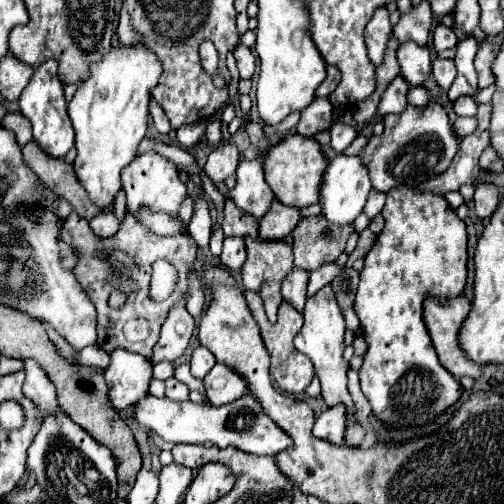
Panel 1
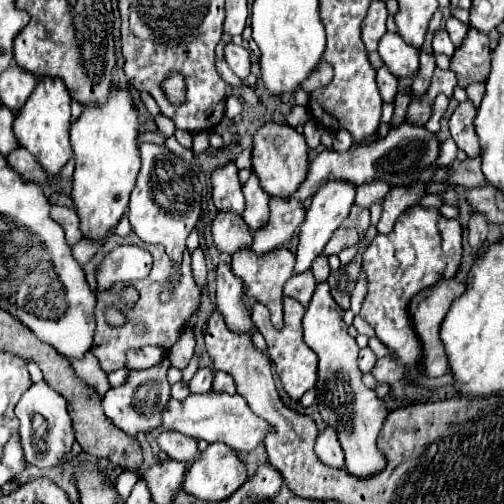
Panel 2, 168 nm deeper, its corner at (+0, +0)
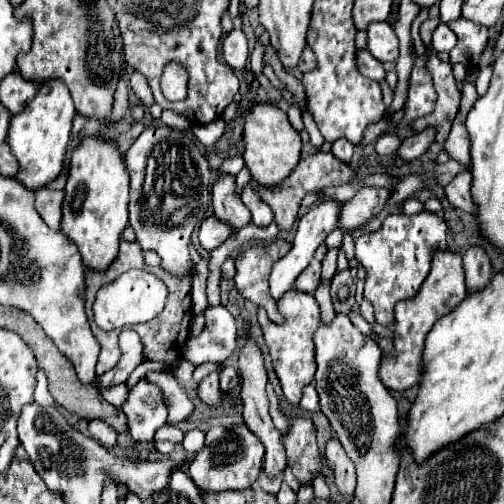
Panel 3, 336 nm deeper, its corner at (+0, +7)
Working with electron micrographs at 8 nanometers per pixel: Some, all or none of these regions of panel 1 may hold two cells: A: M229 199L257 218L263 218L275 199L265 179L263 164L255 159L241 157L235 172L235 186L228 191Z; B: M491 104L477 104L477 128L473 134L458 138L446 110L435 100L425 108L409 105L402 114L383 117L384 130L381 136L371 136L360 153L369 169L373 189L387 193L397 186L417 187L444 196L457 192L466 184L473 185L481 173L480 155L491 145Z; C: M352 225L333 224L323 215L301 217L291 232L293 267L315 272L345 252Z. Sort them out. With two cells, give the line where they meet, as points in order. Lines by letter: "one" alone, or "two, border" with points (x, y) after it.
A: one
B: two, border (461, 139), (456, 154), (451, 159), (447, 168), (441, 174), (420, 183), (417, 187)
C: one

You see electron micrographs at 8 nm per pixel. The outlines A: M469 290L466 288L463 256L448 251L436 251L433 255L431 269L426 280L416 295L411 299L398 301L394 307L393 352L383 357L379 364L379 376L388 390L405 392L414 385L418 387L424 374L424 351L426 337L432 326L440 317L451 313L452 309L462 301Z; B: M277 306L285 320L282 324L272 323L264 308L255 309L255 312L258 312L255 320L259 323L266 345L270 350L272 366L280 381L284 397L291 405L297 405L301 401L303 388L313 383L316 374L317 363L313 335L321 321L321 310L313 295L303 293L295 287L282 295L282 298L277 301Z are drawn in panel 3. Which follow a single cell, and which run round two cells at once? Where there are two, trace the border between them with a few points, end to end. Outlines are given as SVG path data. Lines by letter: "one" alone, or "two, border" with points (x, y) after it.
A: one
B: one

